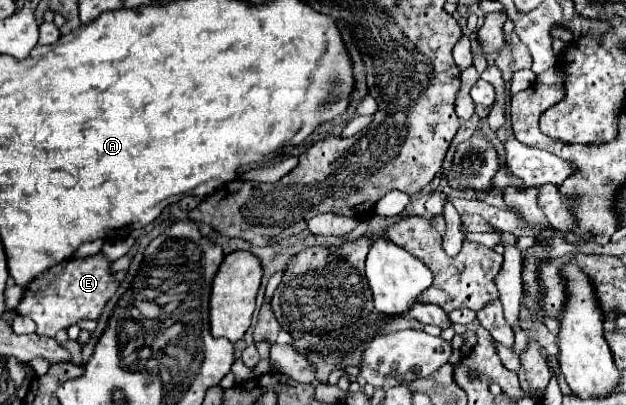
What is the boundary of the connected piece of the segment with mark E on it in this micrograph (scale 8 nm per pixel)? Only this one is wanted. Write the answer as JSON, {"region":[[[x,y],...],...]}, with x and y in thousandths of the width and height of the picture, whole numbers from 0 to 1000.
{"region":[[[165,627],[123,637],[123,642],[113,637],[97,647],[94,657],[85,657],[85,667],[69,672],[62,686],[56,686],[56,701],[43,711],[43,731],[30,751],[30,775],[46,780],[59,800],[59,825],[85,835],[91,815],[117,805],[126,785],[155,790],[171,741],[184,726],[187,706],[190,696],[181,691],[181,672],[174,667],[174,647],[165,637]]]}

